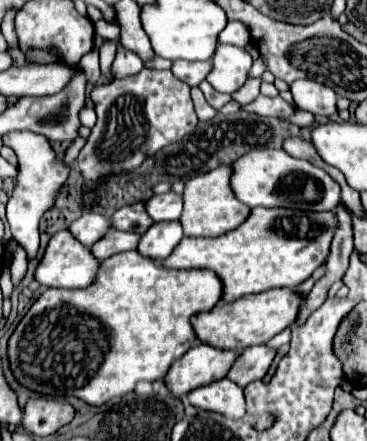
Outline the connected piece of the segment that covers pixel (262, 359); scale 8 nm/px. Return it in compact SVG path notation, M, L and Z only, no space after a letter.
M267 345L247 347L243 353L239 353L239 357L231 365L227 377L231 381L235 381L239 387L245 387L247 383L265 377L269 365L273 363L273 357L275 357L275 349L271 349Z

